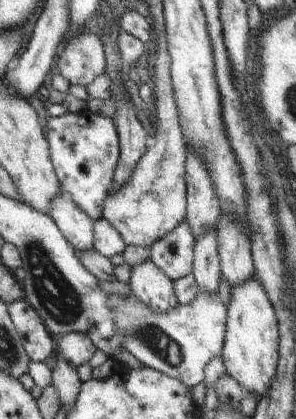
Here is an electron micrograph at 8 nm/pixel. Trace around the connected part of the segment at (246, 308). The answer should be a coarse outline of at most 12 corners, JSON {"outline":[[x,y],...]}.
{"outline":[[255,274],[231,287],[220,358],[259,400],[278,365],[277,315]]}

